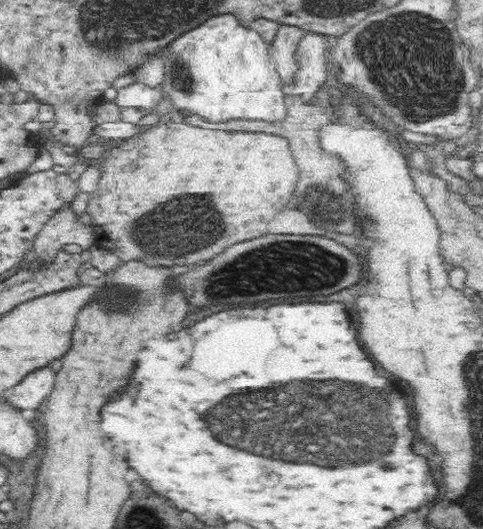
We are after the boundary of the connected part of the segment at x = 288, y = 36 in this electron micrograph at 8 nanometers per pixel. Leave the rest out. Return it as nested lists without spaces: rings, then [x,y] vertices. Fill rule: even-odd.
[[[280,24],[277,34],[267,45],[269,59],[274,64],[281,81],[285,85],[291,85],[294,74],[298,70],[294,53],[297,50],[297,43],[305,32],[291,25]]]

